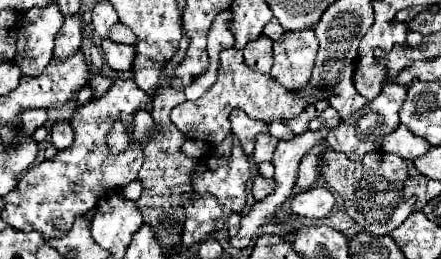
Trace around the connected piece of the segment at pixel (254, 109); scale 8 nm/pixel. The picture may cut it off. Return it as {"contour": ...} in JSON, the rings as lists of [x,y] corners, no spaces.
{"contour":[[[231,47],[221,51],[217,81],[197,101],[173,107],[171,121],[179,131],[183,131],[187,139],[201,139],[209,145],[215,145],[229,135],[229,113],[233,109],[243,109],[249,117],[269,123],[273,119],[291,119],[297,113],[301,113],[307,105],[321,99],[329,99],[329,95],[331,95],[329,89],[317,89],[317,93],[307,97],[299,97],[297,93],[291,93],[287,89],[273,89],[269,75],[253,73],[243,61],[243,51]]]}

